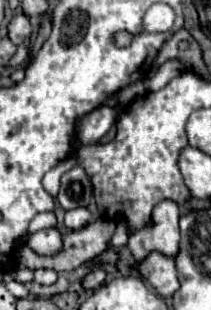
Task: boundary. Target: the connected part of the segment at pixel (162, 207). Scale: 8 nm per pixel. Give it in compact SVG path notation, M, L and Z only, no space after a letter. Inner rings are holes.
M172 200L158 202L152 208L150 224L130 234L128 238L128 248L134 254L134 258L142 260L152 250L158 250L174 258L178 254L178 242L180 242L178 218L180 218L180 210L176 202Z

